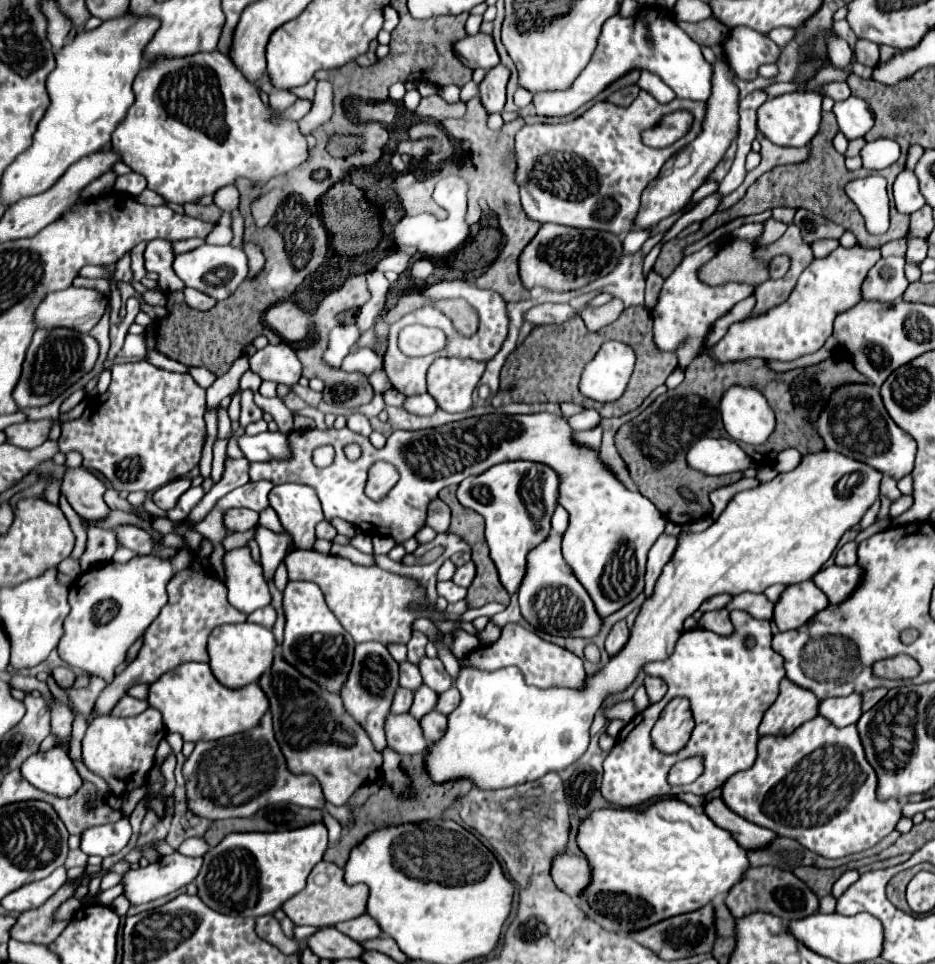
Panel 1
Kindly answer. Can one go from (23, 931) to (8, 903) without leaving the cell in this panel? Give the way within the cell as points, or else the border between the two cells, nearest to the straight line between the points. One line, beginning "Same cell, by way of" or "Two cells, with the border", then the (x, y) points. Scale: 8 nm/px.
Two cells, with the border (17, 915), (27, 912), (27, 910), (39, 908), (47, 900), (50, 900), (51, 896), (54, 896), (62, 889), (63, 884), (69, 882)

